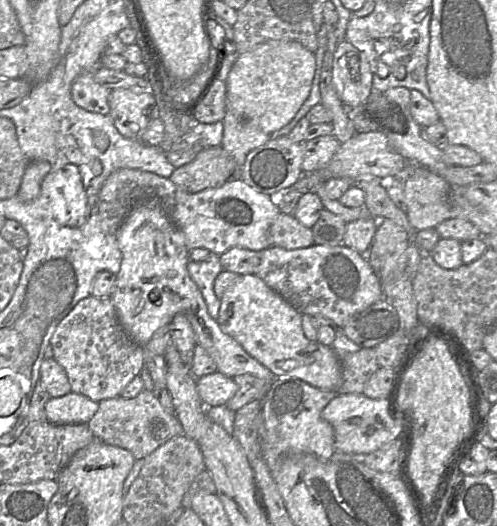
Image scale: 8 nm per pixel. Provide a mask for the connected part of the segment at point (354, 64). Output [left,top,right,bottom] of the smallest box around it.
[332,40,372,109]

